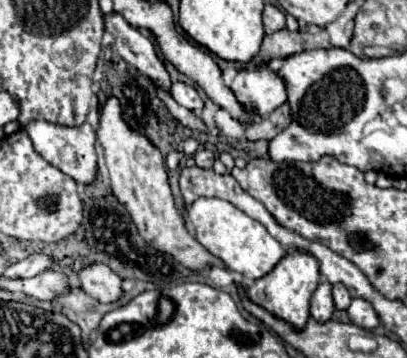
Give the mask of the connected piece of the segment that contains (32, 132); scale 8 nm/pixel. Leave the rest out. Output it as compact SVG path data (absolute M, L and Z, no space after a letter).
M31 120L27 124L21 124L19 128L27 130L35 150L49 164L53 164L61 172L69 174L77 182L83 182L83 184L93 182L95 172L97 172L97 154L95 154L95 134L87 122L81 126L61 126L61 124L53 124L53 122L45 122L45 120Z

